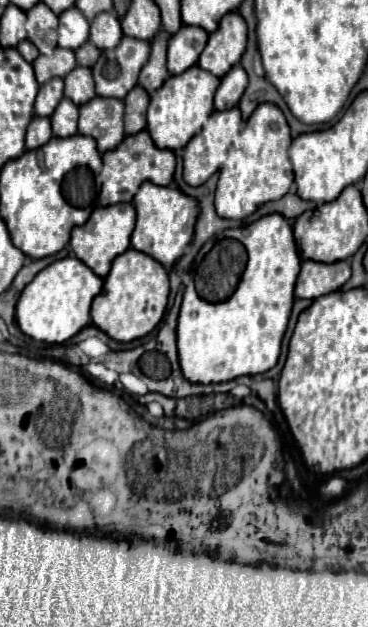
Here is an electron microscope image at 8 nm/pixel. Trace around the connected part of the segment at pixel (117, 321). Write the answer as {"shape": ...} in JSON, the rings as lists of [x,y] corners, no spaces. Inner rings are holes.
{"shape":[[[127,249],[113,261],[109,275],[105,277],[103,291],[93,299],[91,323],[107,333],[113,341],[129,343],[149,335],[161,321],[169,299],[169,279],[161,263],[143,255],[141,251]]]}

